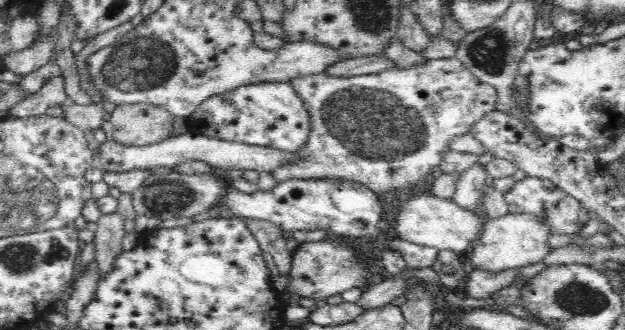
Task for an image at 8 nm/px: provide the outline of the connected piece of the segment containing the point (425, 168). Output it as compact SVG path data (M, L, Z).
M456 57L445 59L432 59L428 60L426 64L422 66L413 66L400 70L392 68L381 73L371 75L360 75L357 77L340 78L328 76L326 73L318 73L313 75L306 75L290 82L292 88L296 91L296 94L308 105L309 115L312 119L312 132L310 138L300 149L294 151L296 157L288 163L288 165L282 165L274 171L270 171L276 182L282 183L287 179L313 179L313 178L344 178L352 181L356 181L365 187L368 187L371 191L374 191L377 195L382 194L386 196L386 204L389 207L389 211L395 214L395 209L400 205L400 201L397 200L397 192L400 190L411 189L414 186L418 186L426 181L426 177L432 173L434 167L440 165L445 153L450 151L449 143L460 135L468 135L472 133L472 127L486 115L495 111L495 107L498 102L497 90L492 85L483 83L478 77L475 77L470 70L468 70Z

